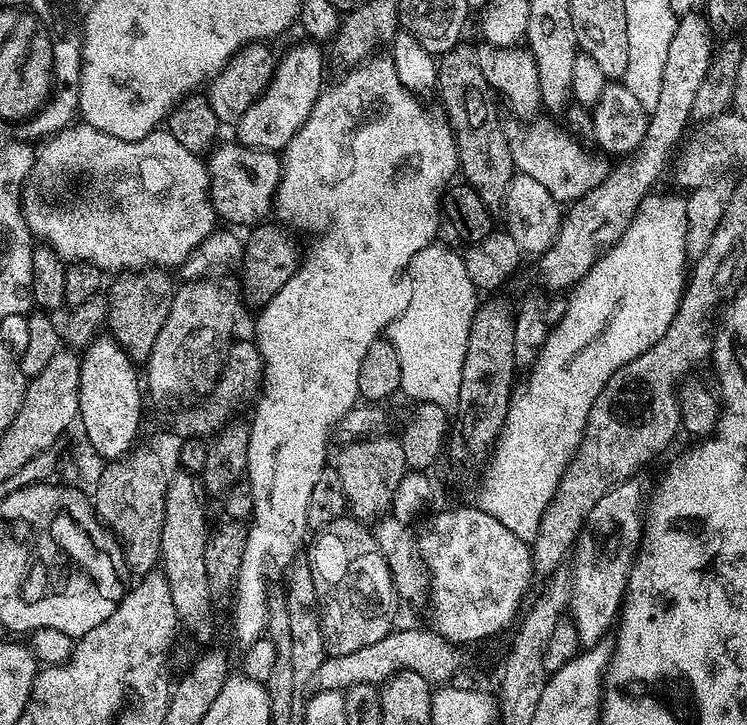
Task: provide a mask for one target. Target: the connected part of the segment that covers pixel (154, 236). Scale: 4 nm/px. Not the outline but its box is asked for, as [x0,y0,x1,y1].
[22,122,218,274]

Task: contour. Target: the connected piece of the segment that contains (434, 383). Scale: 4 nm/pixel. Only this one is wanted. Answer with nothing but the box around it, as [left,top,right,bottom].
[387,242,478,398]

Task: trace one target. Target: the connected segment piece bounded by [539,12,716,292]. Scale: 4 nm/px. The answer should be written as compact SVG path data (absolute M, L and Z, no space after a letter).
M700 12L688 13L682 16L676 23L676 29L678 29L678 38L674 38L671 46L668 47L666 64L664 72L662 72L659 100L649 115L647 132L643 136L642 144L636 148L635 152L621 159L617 163L618 166L613 165L608 171L608 176L594 190L584 195L582 199L572 202L568 210L570 211L569 214L567 211L567 214L563 217L560 232L555 242L548 248L547 252L539 257L540 274L545 284L552 289L552 292L566 292L577 286L600 257L620 240L622 234L626 232L630 222L636 216L641 202L655 189L653 188L654 184L667 168L674 148L683 136L688 122L692 120L694 101L711 64L716 48L716 39L714 40L715 35L712 25L707 17Z

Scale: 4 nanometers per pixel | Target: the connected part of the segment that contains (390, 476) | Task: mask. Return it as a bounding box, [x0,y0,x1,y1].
[334,435,409,522]

